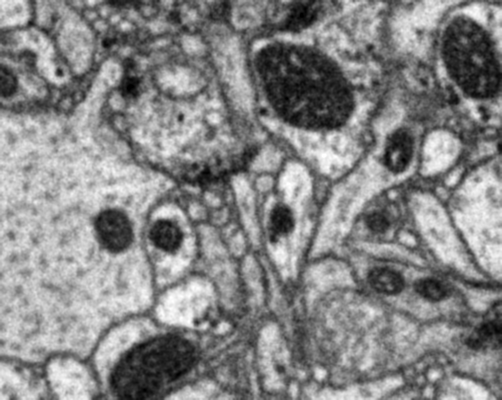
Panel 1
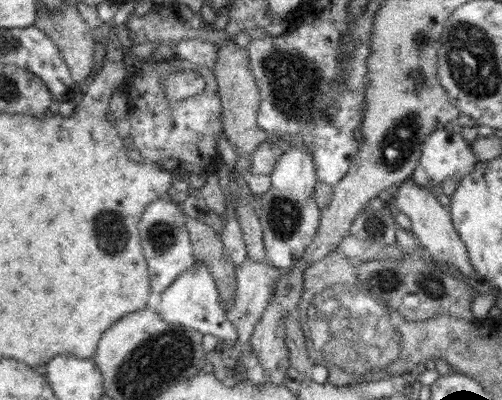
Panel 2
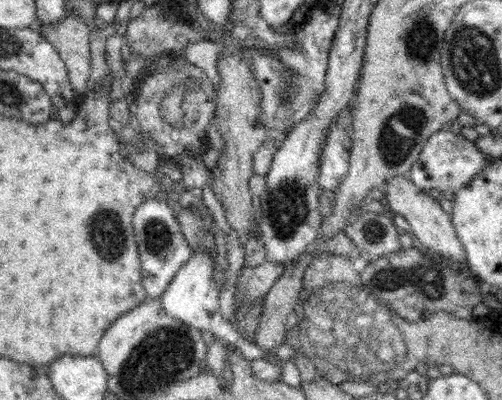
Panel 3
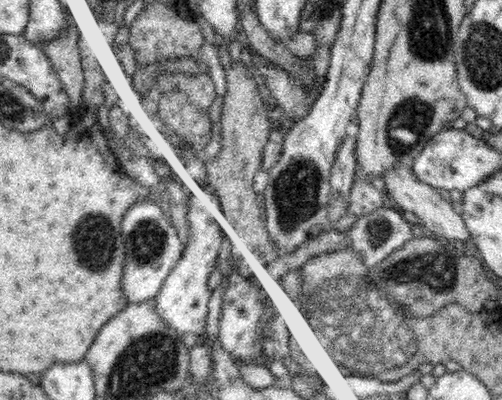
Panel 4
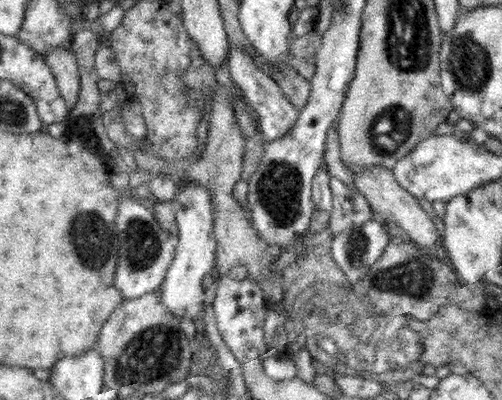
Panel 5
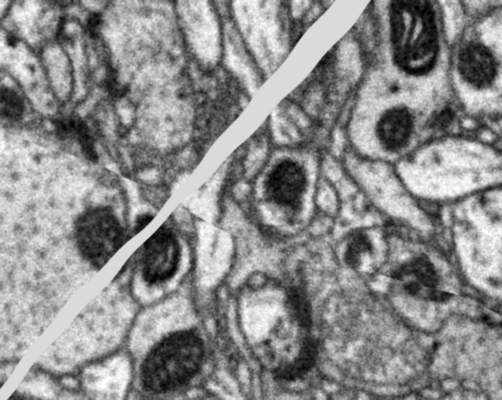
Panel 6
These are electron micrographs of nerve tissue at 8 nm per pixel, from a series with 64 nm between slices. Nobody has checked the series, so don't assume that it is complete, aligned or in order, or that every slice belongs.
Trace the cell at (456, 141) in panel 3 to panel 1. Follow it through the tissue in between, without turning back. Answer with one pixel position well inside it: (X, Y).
(441, 148)

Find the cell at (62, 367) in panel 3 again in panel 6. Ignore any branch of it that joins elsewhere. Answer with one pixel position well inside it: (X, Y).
(105, 383)

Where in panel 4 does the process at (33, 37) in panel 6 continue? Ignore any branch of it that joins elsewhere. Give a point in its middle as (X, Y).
(46, 21)

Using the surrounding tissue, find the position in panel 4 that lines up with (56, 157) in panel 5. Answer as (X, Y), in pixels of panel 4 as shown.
(59, 158)

